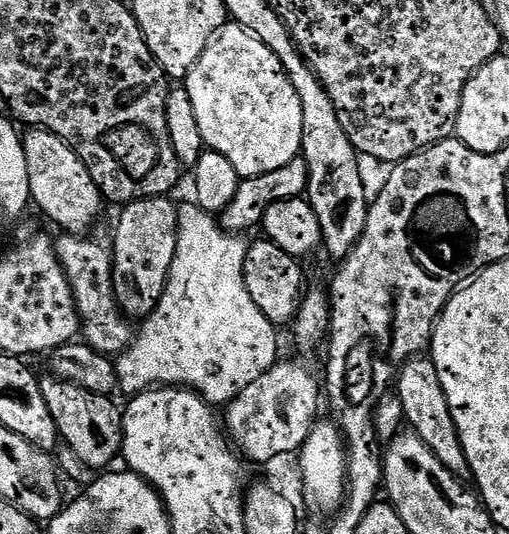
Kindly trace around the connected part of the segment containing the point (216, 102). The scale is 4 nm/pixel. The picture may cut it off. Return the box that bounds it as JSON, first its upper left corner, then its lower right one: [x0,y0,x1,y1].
[185,23,303,179]

